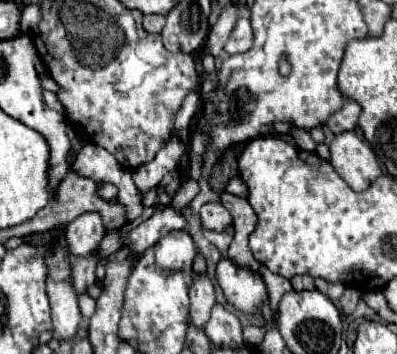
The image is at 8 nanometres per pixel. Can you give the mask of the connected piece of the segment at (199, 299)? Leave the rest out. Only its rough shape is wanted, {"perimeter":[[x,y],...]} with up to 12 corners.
{"perimeter":[[207,274],[193,276],[189,286],[191,322],[205,326],[215,304]]}

